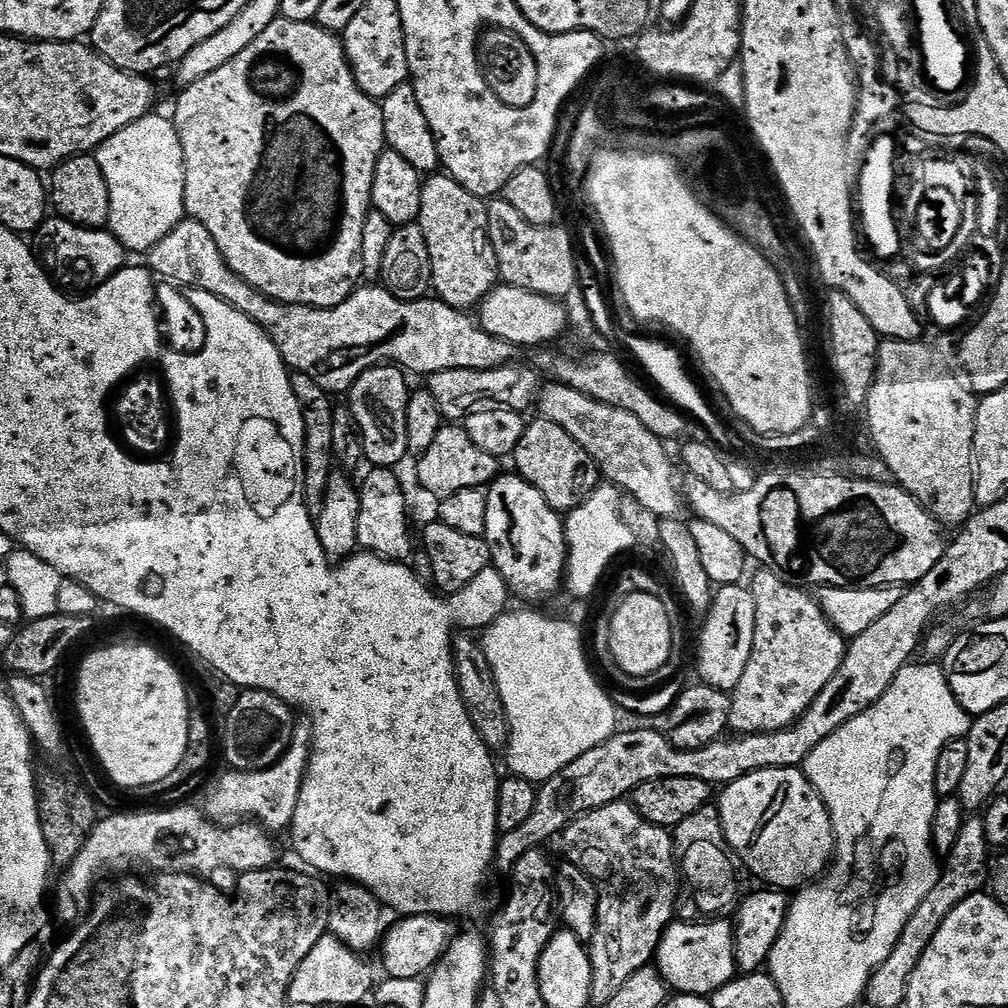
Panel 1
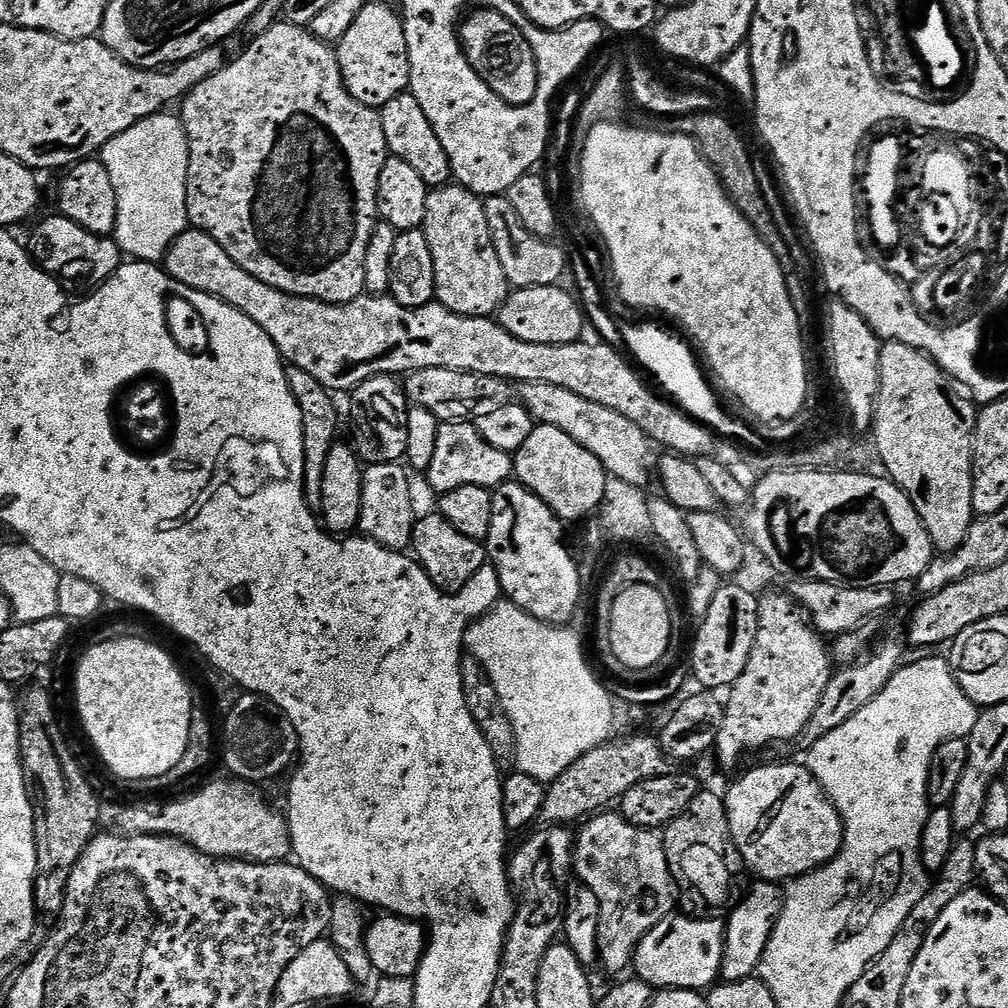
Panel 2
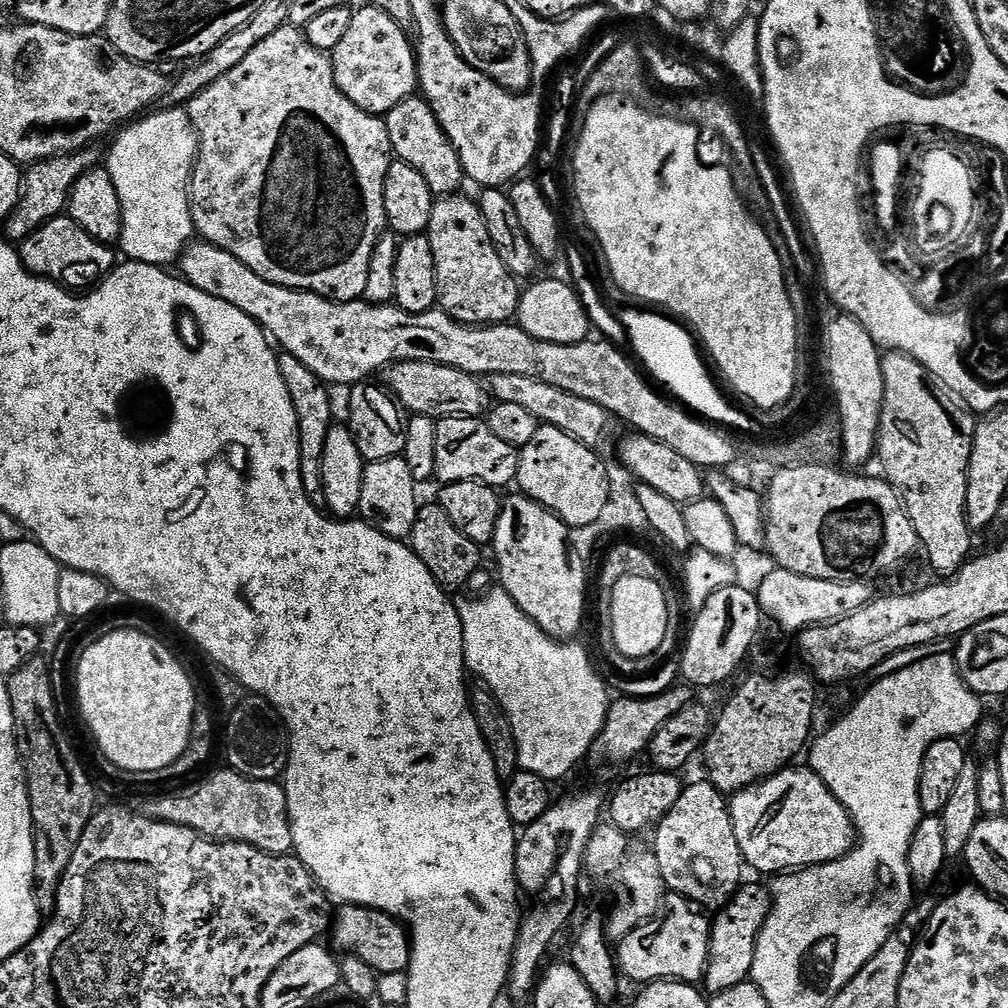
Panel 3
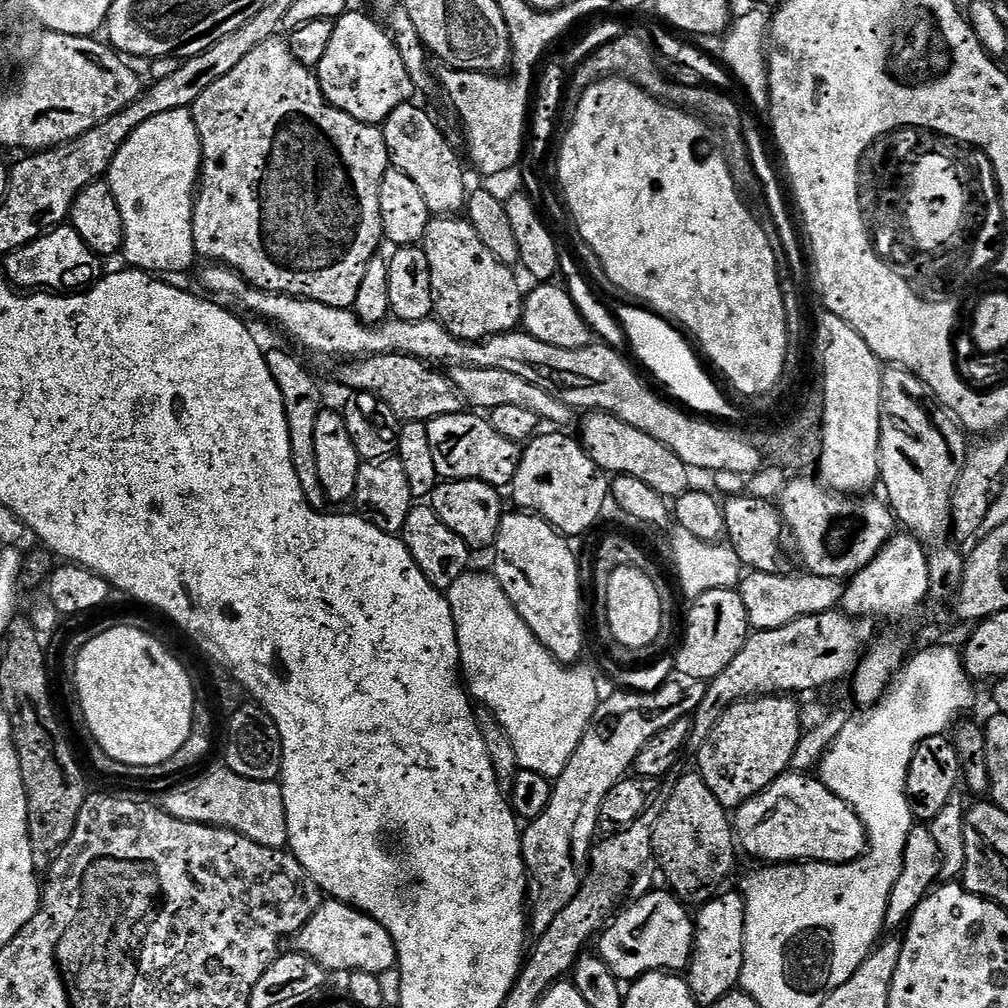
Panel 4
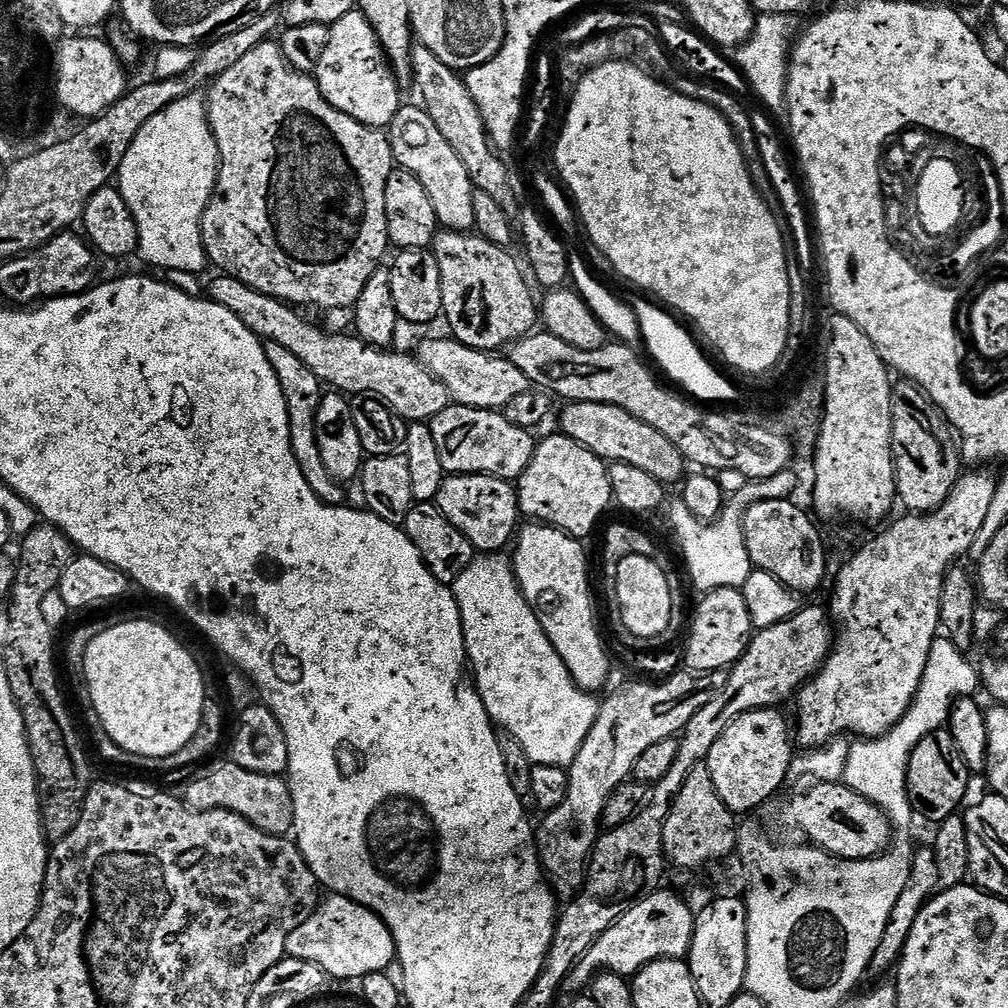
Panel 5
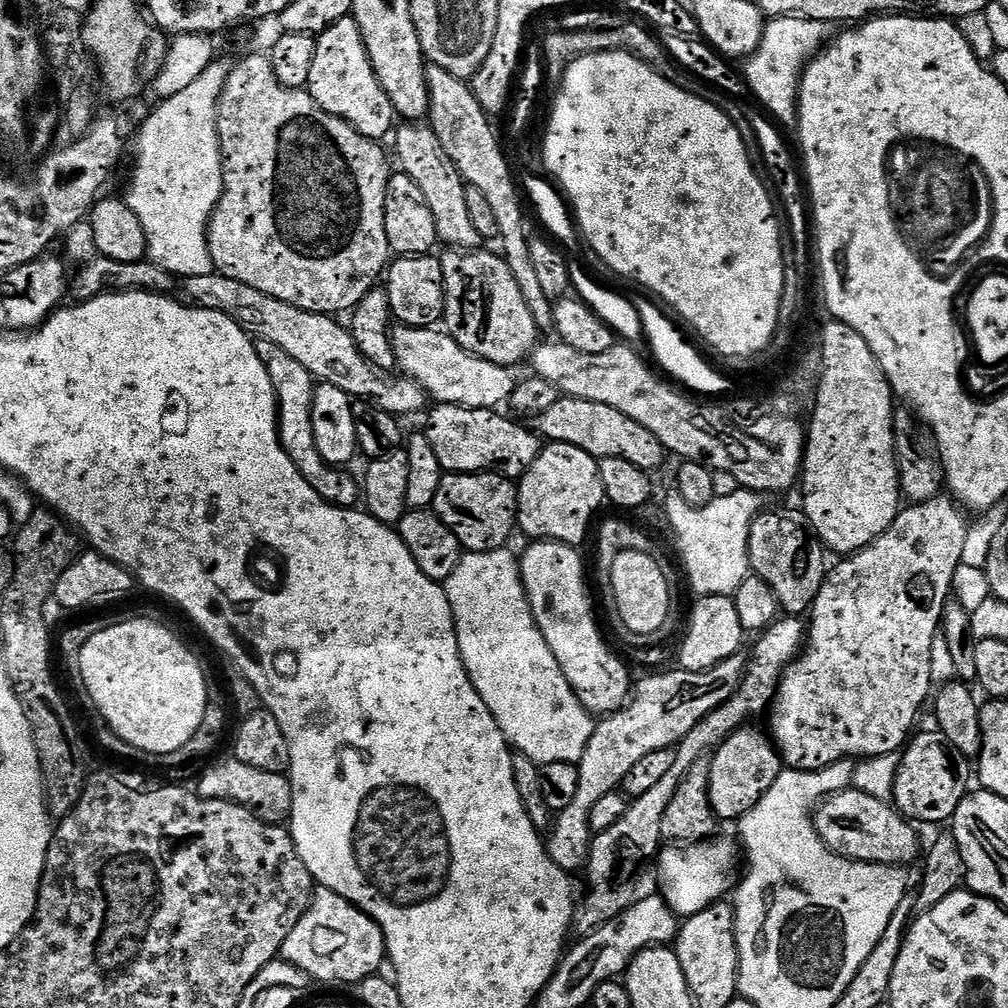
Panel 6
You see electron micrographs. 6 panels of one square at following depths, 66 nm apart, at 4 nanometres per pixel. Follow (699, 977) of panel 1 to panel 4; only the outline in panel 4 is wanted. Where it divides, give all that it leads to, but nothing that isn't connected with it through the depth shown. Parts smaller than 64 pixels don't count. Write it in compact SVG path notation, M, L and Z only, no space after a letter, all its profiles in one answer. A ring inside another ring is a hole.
M649 890L639 898L633 899L599 933L598 945L600 944L601 948L599 951L610 966L610 970L621 981L631 982L648 972L680 974L692 963L697 937L693 913L691 916L687 912L689 909L685 901L671 891L656 891Z

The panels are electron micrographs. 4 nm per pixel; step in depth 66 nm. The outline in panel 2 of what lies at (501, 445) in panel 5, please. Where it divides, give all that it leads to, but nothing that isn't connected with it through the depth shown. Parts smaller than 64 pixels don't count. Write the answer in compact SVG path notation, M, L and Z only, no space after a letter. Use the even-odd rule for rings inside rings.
M444 422L438 430L438 443L434 445L434 459L430 462L426 479L436 494L458 490L462 486L482 486L495 490L513 475L514 460L509 453L496 450L482 438L472 422Z

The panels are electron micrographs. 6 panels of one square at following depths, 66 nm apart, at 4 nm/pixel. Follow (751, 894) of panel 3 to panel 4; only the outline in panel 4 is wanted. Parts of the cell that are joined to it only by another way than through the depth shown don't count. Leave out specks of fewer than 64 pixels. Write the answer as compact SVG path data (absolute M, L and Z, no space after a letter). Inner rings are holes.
M721 894L708 901L699 909L696 920L697 937L696 951L693 953L690 971L687 973L686 979L689 986L692 987L692 993L696 995L696 999L701 1005L714 1006L723 996L728 996L732 992L737 991L739 982L746 972L746 952L744 956L744 947L750 944L750 924L748 928L748 904L740 896L728 896L729 894Z

